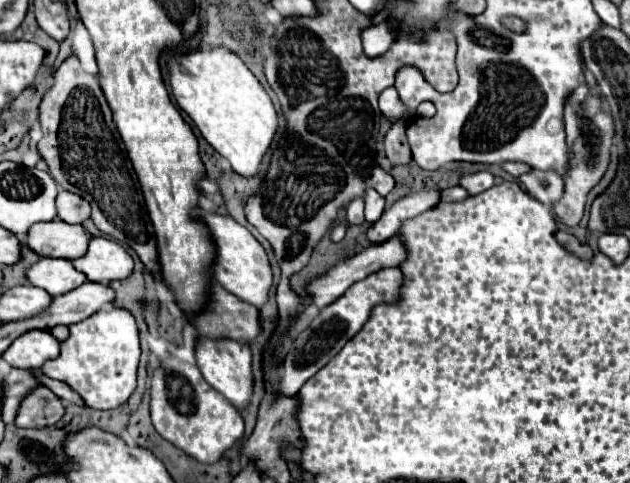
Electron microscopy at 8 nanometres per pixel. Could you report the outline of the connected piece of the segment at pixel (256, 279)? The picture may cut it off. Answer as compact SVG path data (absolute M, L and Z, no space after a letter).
M196 210L194 214L200 216L208 224L208 228L212 232L212 238L216 242L218 256L216 256L212 272L216 270L218 284L222 284L230 294L238 296L240 300L244 300L244 302L248 302L256 308L262 308L268 302L268 292L274 284L272 266L270 266L268 254L262 248L262 244L244 226L240 226L230 216L212 214L212 212L206 212L206 210Z

